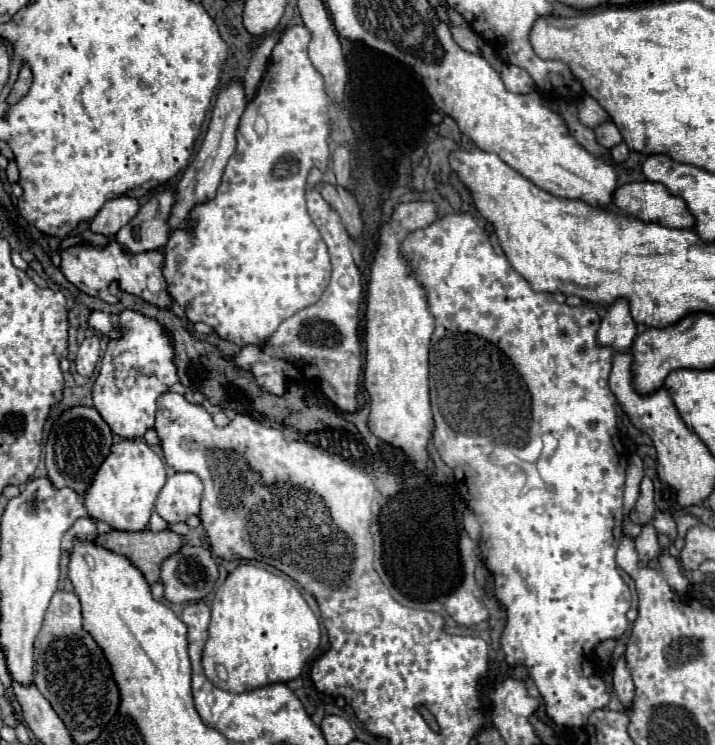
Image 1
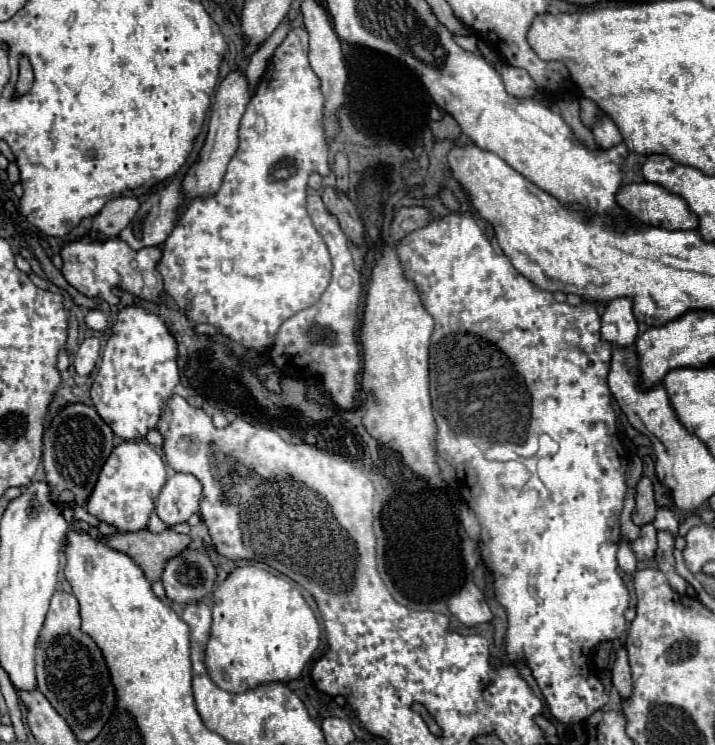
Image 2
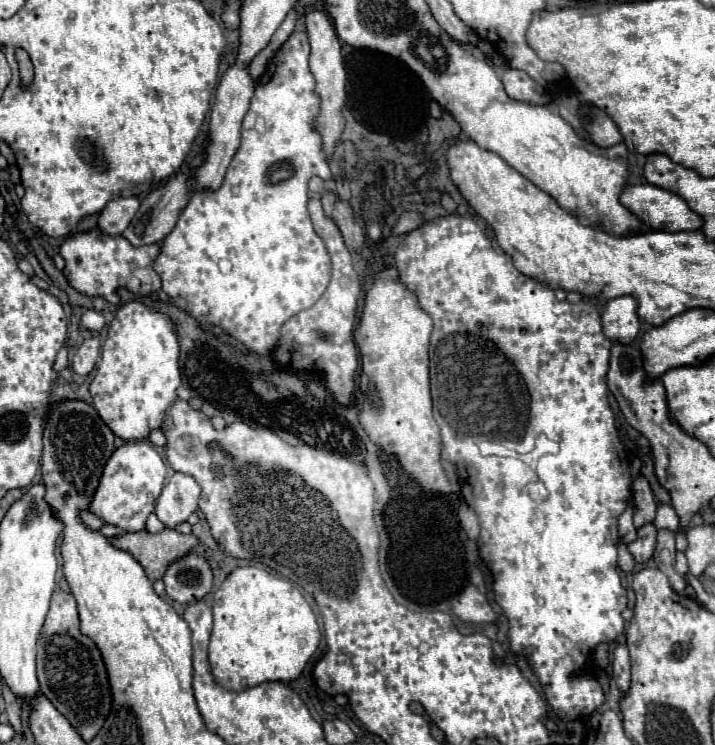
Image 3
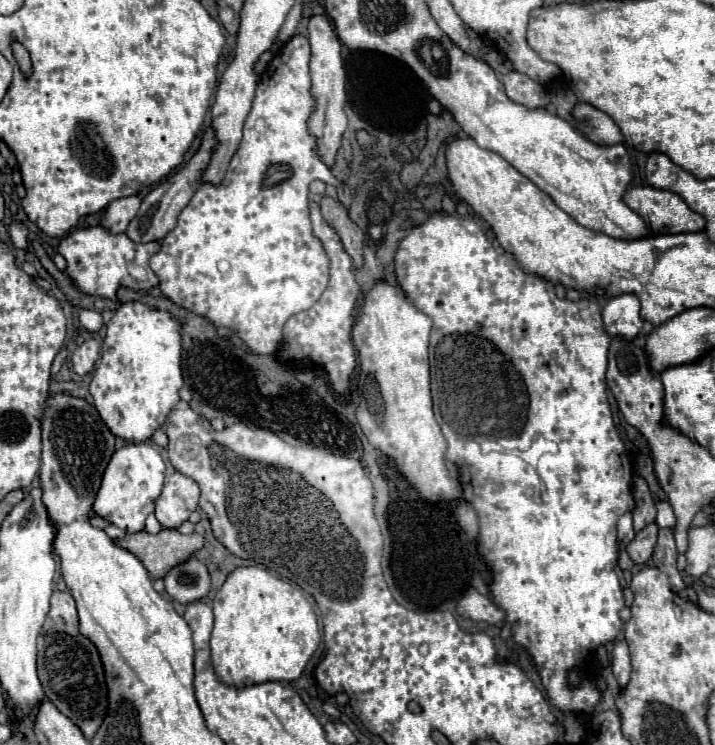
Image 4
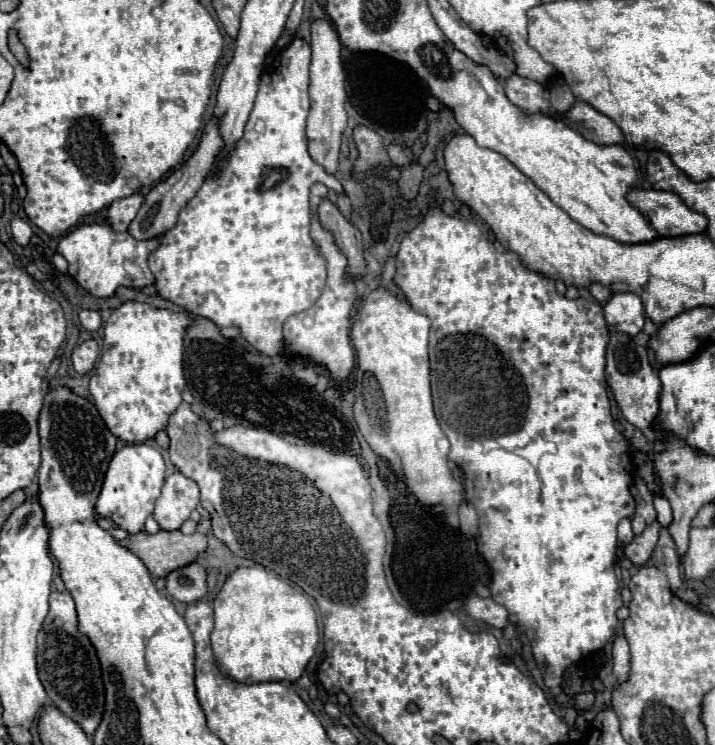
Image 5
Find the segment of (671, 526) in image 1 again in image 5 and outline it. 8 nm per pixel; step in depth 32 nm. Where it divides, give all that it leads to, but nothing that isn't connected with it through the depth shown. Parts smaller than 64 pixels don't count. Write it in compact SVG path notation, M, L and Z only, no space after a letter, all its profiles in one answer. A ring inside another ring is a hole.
M654 496L654 506L656 506L656 512L658 512L658 522L662 526L668 526L673 516L670 502L666 500L666 496Z

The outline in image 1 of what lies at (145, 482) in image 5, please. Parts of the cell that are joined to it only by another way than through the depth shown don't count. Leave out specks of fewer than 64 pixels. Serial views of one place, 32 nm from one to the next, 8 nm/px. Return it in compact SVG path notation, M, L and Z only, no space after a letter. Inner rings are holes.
M122 440L112 446L110 456L100 466L96 480L84 496L84 506L94 520L110 524L114 530L136 532L148 528L154 500L166 482L166 466L162 458L142 440Z

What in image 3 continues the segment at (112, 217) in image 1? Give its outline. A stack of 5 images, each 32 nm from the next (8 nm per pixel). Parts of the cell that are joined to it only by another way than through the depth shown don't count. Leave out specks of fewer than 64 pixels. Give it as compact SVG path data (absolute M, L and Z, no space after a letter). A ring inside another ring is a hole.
M136 196L110 200L98 218L98 228L102 232L108 232L110 236L122 234L130 224L130 220L134 218L134 214L138 212L138 208L140 208L140 200Z

